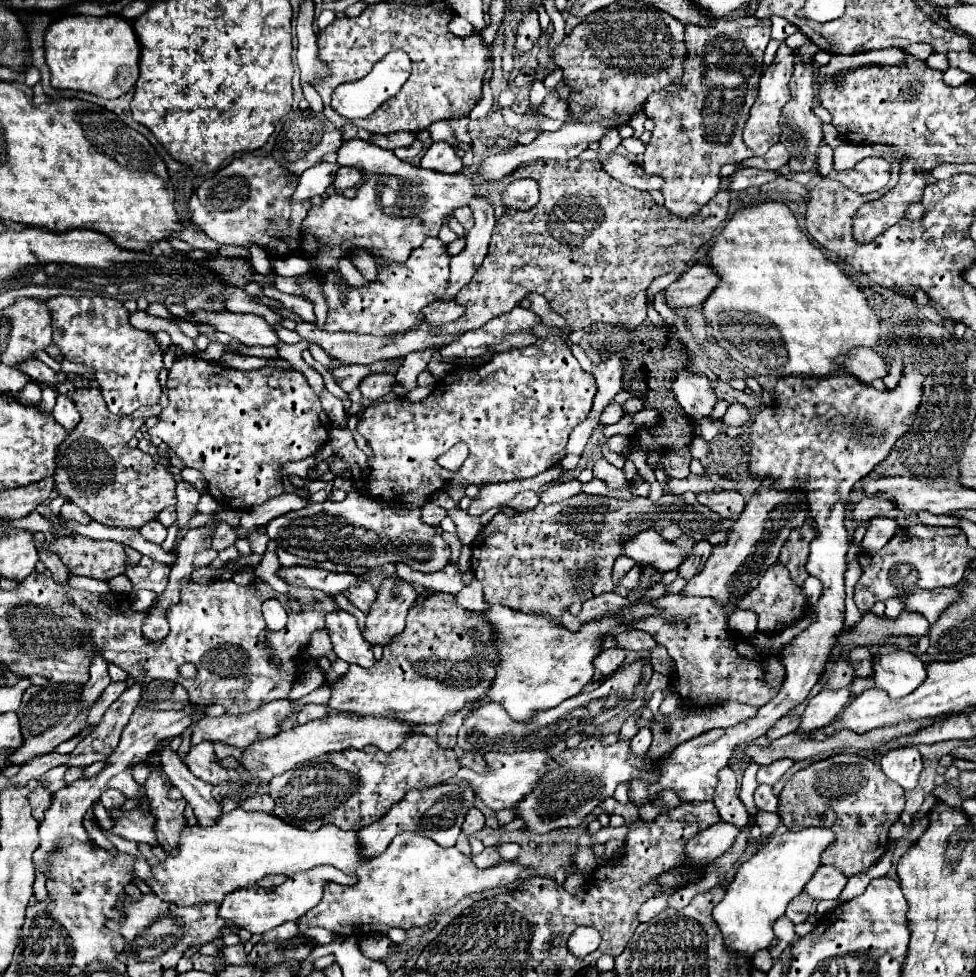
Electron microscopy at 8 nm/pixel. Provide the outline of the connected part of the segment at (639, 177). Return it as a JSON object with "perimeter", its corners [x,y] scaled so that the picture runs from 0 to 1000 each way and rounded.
{"perimeter":[[[627,158],[627,160],[621,162],[621,164],[617,162],[615,166],[617,166],[619,174],[621,174],[627,182],[631,182],[631,184],[648,190],[648,192],[656,192],[656,194],[676,194],[676,192],[680,190],[680,186],[682,186],[680,182],[676,182],[676,180],[672,180],[672,178],[668,178],[668,180],[662,178],[658,170],[654,170],[652,166],[648,166],[648,164],[641,162],[641,160],[631,160],[631,158]]]}

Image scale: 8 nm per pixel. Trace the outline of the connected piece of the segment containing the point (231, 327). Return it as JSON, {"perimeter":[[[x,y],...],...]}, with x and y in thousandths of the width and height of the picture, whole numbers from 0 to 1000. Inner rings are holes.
{"perimeter":[[[234,317],[227,319],[199,319],[197,330],[209,330],[221,334],[221,338],[236,342],[246,348],[250,354],[283,354],[287,350],[283,338],[262,321],[240,321]]]}

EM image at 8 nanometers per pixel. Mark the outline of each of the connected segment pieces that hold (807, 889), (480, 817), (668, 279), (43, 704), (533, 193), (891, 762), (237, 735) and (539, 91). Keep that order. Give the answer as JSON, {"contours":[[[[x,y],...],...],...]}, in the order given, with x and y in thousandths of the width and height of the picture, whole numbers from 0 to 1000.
{"contours":[[[[840,886],[836,890],[836,895],[832,897],[832,901],[824,907],[824,915],[832,917],[832,919],[859,919],[863,909],[867,907],[869,899],[865,895],[861,895],[857,888],[852,886]]],[[[484,827],[480,833],[477,833],[477,839],[473,843],[473,850],[482,856],[482,854],[488,854],[496,847],[496,833],[490,829],[490,827]]],[[[680,280],[680,282],[670,285],[670,287],[668,287],[668,291],[664,293],[664,307],[668,307],[668,305],[670,305],[670,301],[672,301],[674,297],[684,295],[684,293],[686,293],[686,291],[689,291],[693,285],[695,285],[693,280]]],[[[51,698],[47,702],[31,702],[18,727],[18,735],[20,735],[20,743],[25,751],[25,764],[20,764],[8,776],[10,782],[27,782],[39,772],[55,770],[61,759],[76,755],[88,743],[88,733],[90,733],[90,725],[86,727],[82,725],[82,714],[84,714],[84,702],[78,702],[78,700]]],[[[531,182],[514,197],[518,213],[541,215],[551,207],[551,188],[547,182]]],[[[926,764],[908,770],[902,778],[902,784],[912,798],[920,800],[926,809],[934,809],[939,807],[945,790],[945,776],[939,764]]],[[[279,716],[258,729],[252,729],[252,731],[244,731],[244,733],[225,733],[225,735],[213,735],[209,733],[201,743],[199,743],[199,749],[197,749],[197,762],[203,762],[203,759],[209,759],[209,757],[225,757],[230,762],[236,762],[244,768],[250,768],[250,764],[254,764],[256,759],[260,759],[264,753],[270,753],[270,751],[285,751],[291,737],[297,733],[299,729],[299,716]]],[[[549,82],[549,84],[545,86],[545,92],[543,92],[543,106],[541,106],[541,113],[543,113],[543,115],[551,115],[551,111],[555,108],[555,104],[557,104],[559,98],[561,98],[561,90],[557,88],[555,82]]]]}

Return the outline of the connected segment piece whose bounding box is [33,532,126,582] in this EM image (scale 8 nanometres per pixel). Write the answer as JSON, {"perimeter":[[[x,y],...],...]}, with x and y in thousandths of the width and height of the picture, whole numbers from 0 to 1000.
{"perimeter":[[[43,545],[35,546],[34,554],[37,561],[47,559],[59,567],[72,588],[113,596],[117,590],[129,585],[127,557],[100,555],[94,551],[59,551],[49,557]]]}

